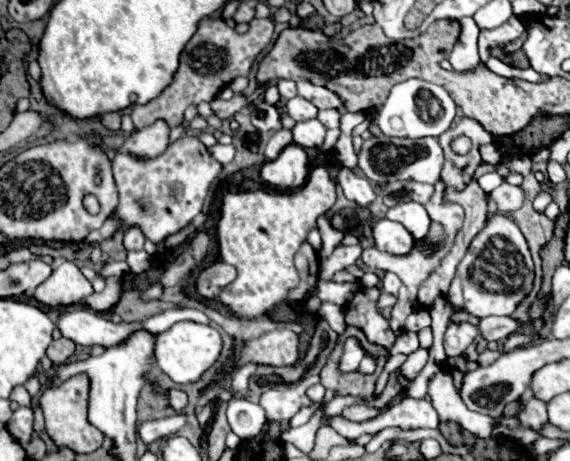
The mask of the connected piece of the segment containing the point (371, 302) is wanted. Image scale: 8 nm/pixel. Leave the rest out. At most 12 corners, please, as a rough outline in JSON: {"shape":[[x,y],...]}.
{"shape":[[361,288],[345,306],[345,322],[371,344],[393,346],[377,310],[379,288]]}

